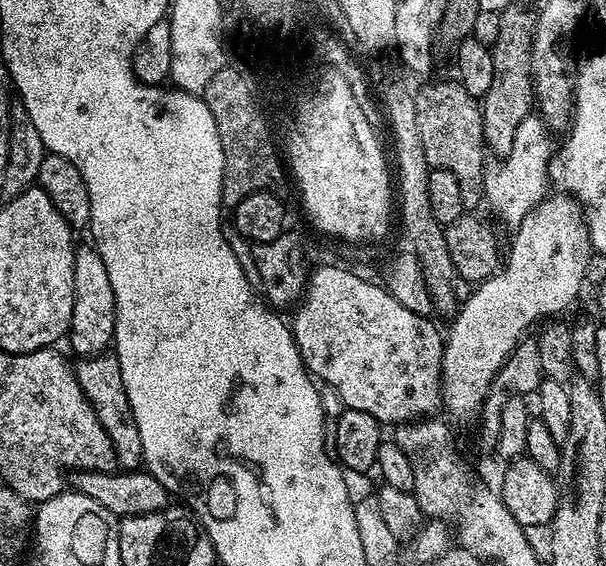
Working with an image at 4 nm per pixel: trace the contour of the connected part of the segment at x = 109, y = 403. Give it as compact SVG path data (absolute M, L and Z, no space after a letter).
M115 355L89 356L79 363L75 365L76 377L90 406L94 406L94 414L98 414L98 422L102 422L106 434L110 434L110 442L116 450L117 465L124 470L139 469L144 463L142 438L138 434L138 422L134 422L134 414L130 410L130 398L126 398L122 370Z

